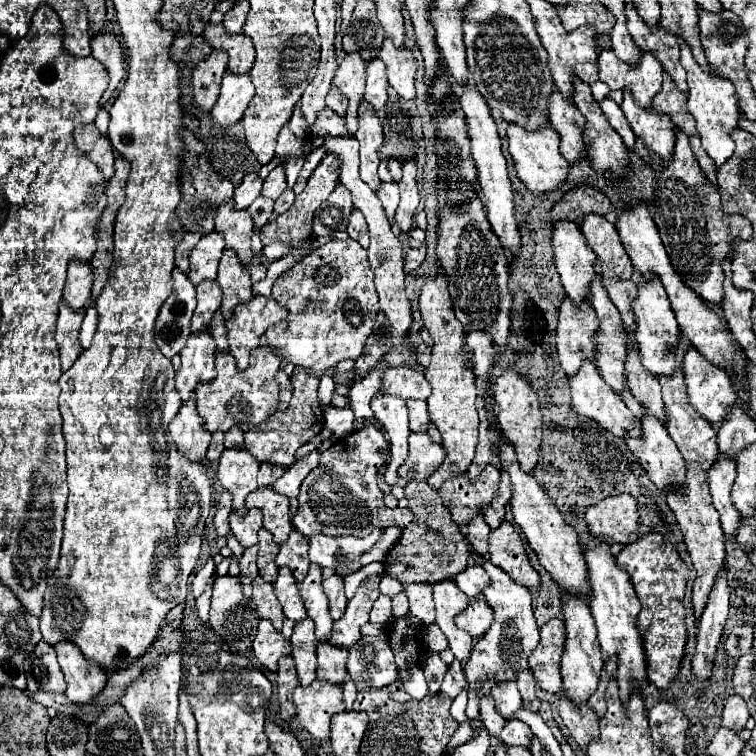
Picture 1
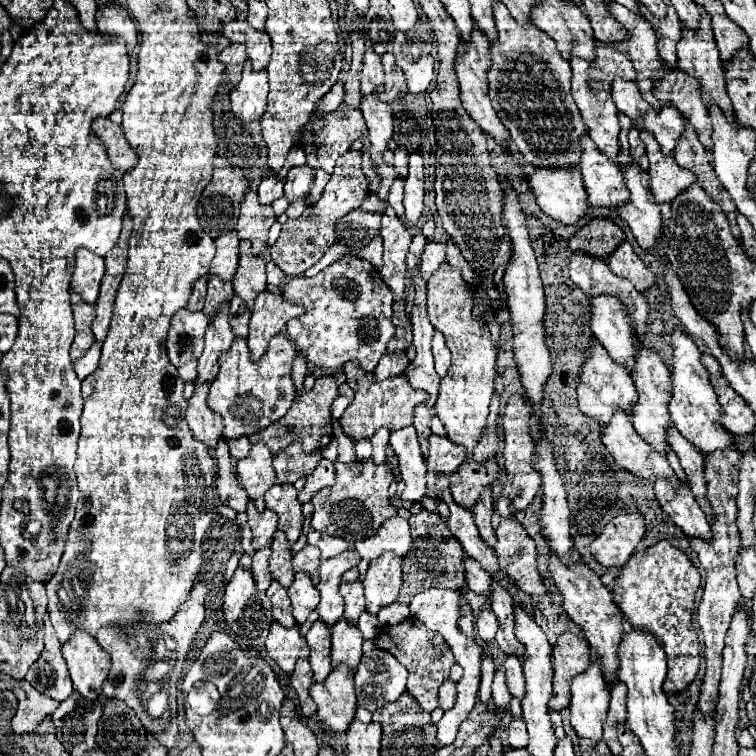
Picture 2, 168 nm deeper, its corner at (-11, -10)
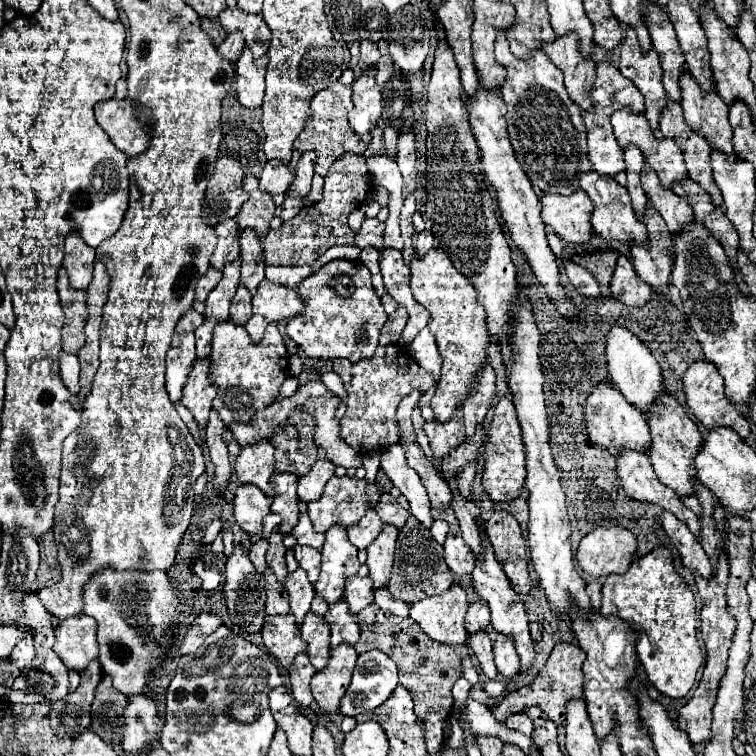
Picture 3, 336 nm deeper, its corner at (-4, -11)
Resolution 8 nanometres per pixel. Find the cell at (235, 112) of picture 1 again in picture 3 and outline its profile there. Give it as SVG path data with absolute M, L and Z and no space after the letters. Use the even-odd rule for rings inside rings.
M249 48L243 50L243 54L237 62L235 86L237 86L237 100L247 110L255 110L263 102L265 68L267 68L267 56L253 60L251 50Z

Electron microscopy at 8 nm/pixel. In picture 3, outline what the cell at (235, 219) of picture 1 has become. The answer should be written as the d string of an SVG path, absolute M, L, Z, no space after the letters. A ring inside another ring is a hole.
M247 176L243 180L243 188L249 194L249 198L241 206L239 214L235 216L235 220L239 224L239 230L251 228L251 230L257 232L257 238L263 238L267 234L267 230L269 230L271 218L275 216L275 204L273 204L269 194L259 190L257 178Z

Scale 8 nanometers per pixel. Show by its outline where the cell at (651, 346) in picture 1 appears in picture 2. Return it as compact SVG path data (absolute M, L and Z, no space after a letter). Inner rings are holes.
M676 331L672 335L672 345L674 345L674 367L672 367L672 387L674 389L672 389L672 405L668 407L672 423L702 455L710 455L712 451L718 451L718 449L722 451L734 445L734 435L720 423L722 407L708 381L708 371L700 361L702 357L700 349L682 331Z

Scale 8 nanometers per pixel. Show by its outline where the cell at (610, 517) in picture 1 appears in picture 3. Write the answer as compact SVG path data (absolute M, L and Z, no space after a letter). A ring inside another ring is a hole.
M621 526L591 530L577 548L577 562L581 570L593 578L607 574L623 574L631 564L637 548L635 534Z

